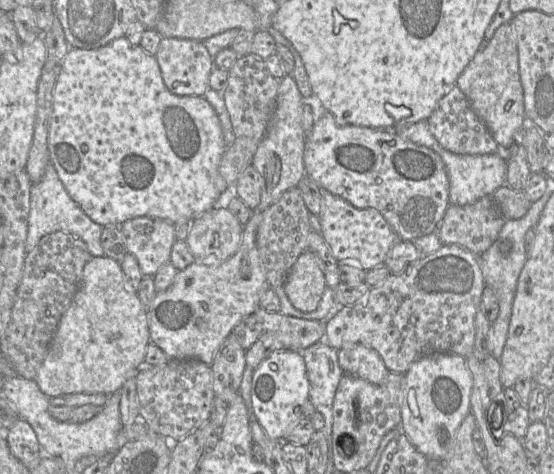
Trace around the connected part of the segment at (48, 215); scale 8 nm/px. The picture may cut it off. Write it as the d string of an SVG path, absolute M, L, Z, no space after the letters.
M49 163L42 179L31 185L28 232L25 244L27 253L33 250L43 236L62 231L80 238L86 244L92 257L104 256L100 241L102 230L103 226L86 215L69 196L53 164Z

